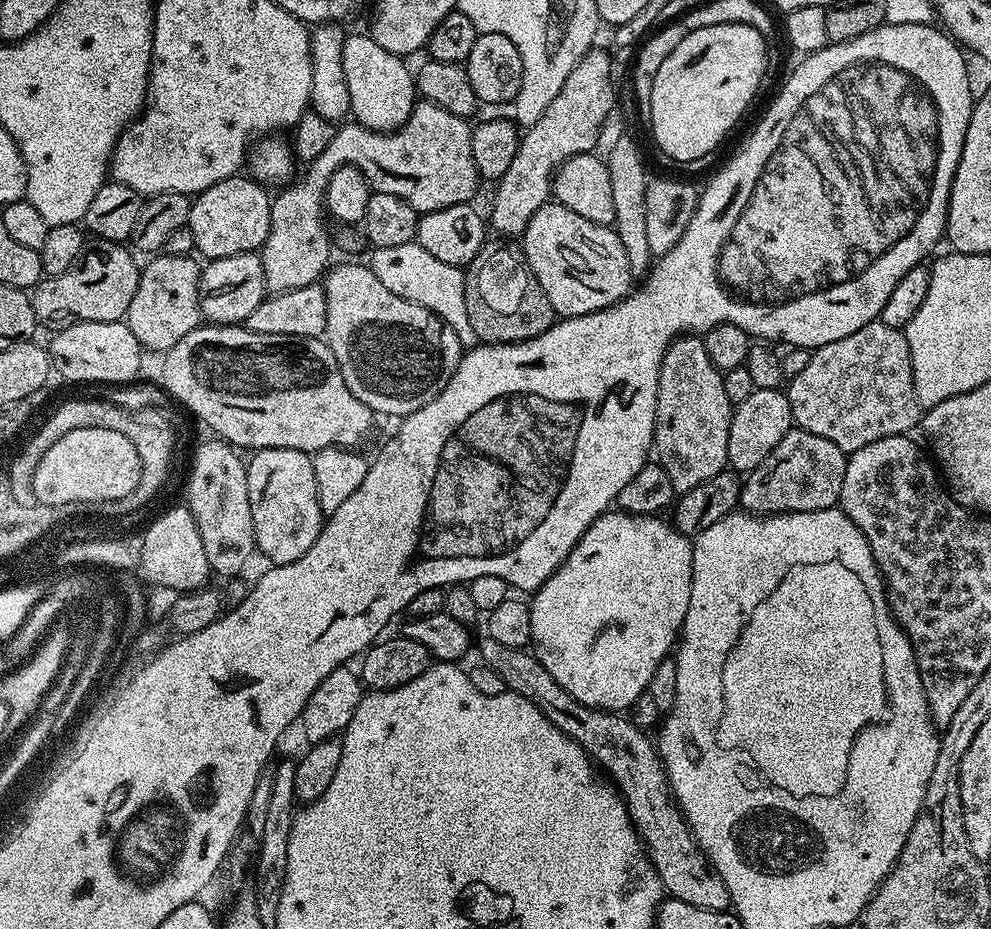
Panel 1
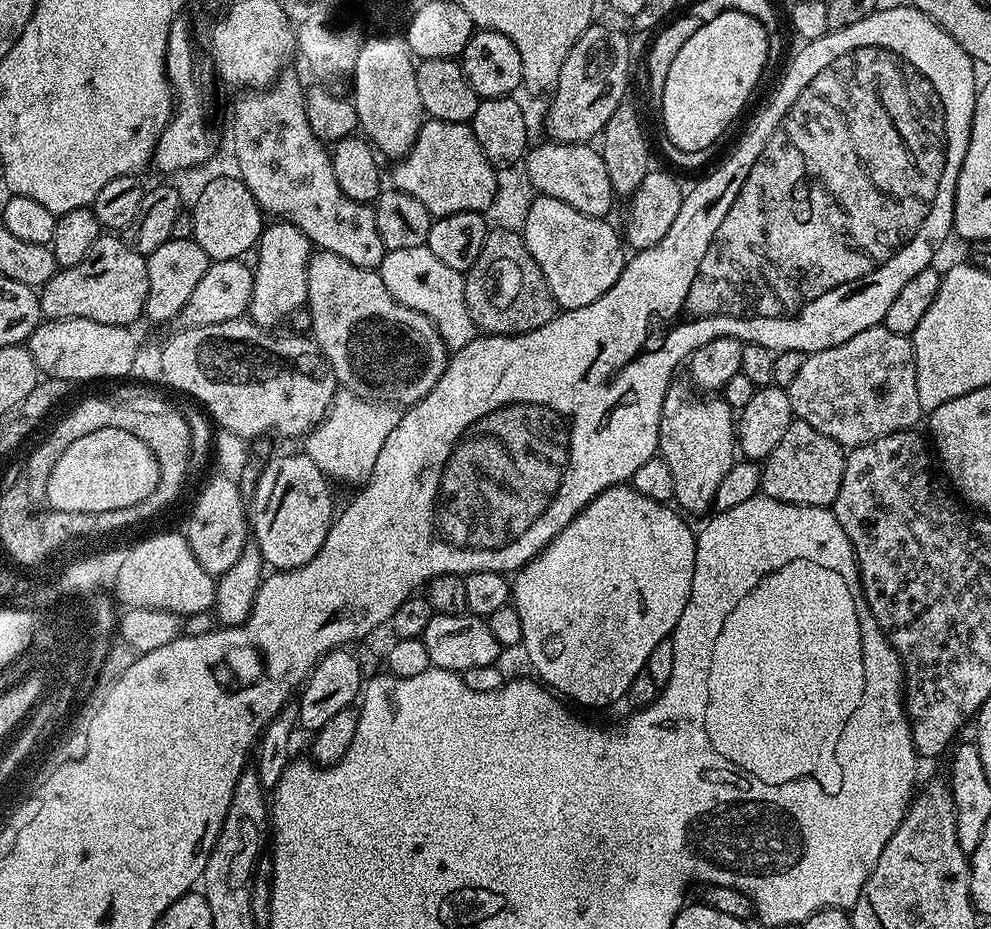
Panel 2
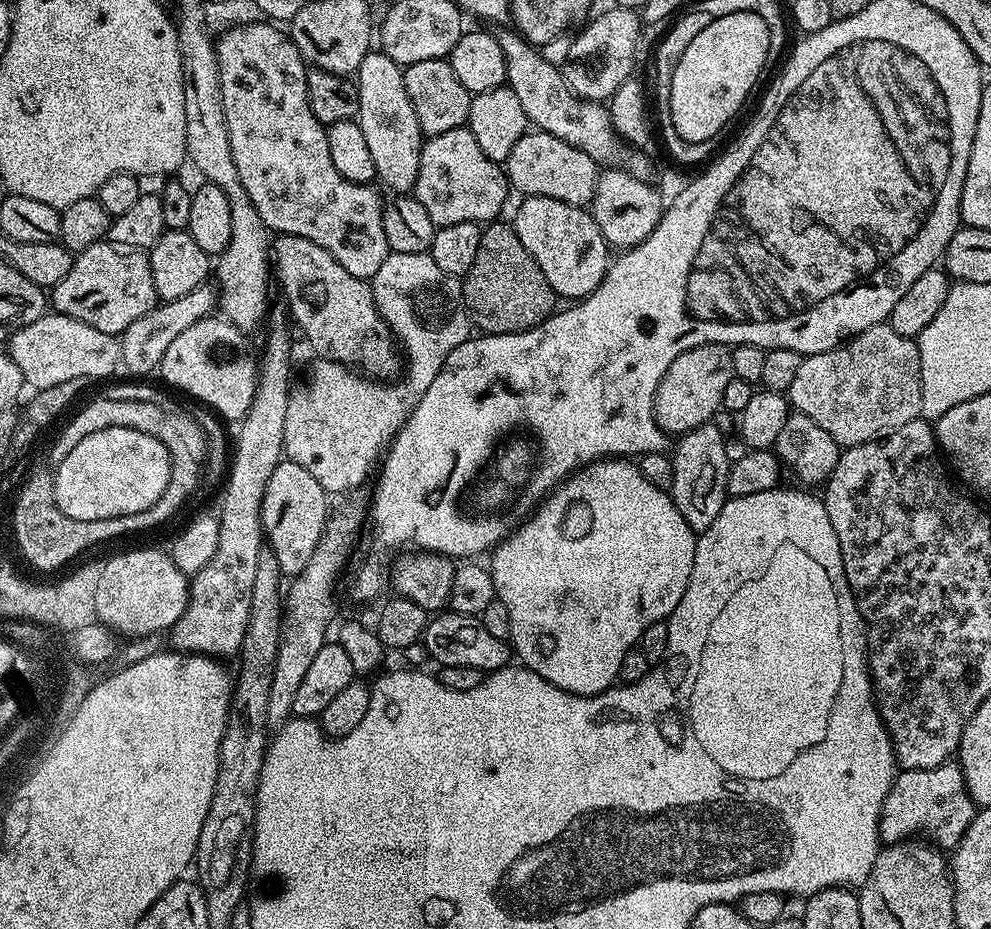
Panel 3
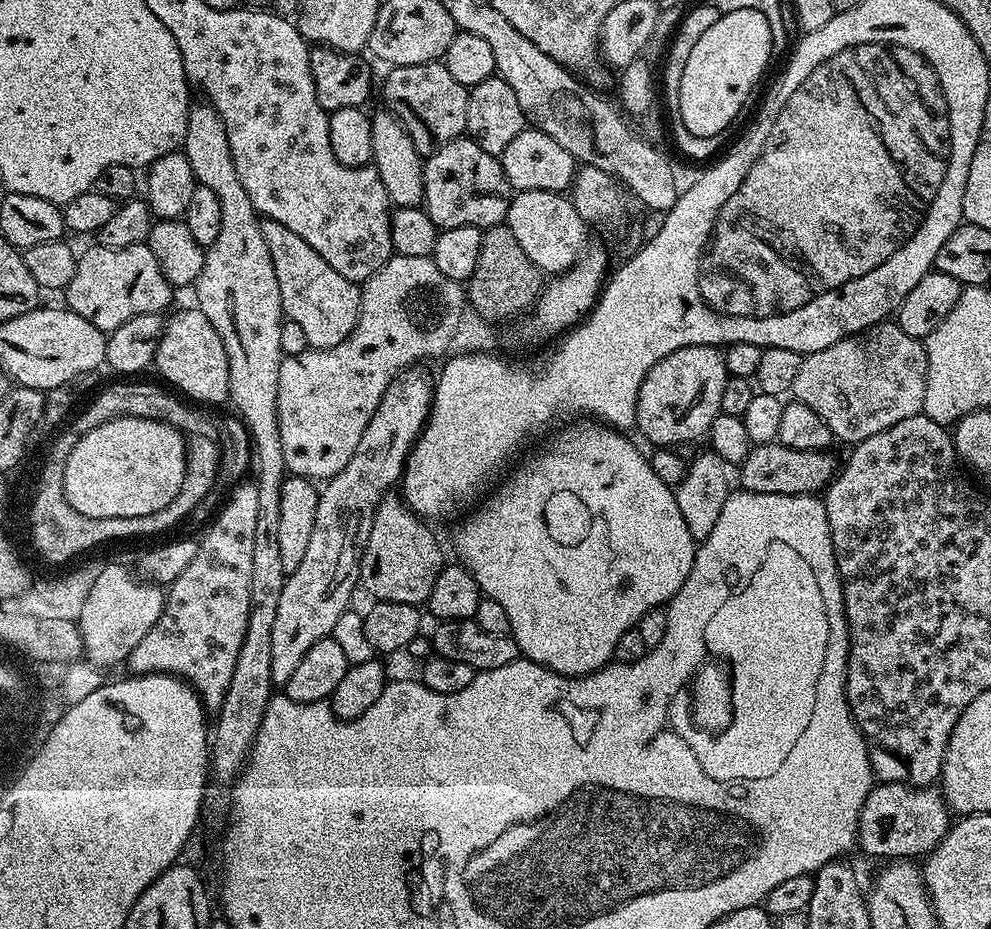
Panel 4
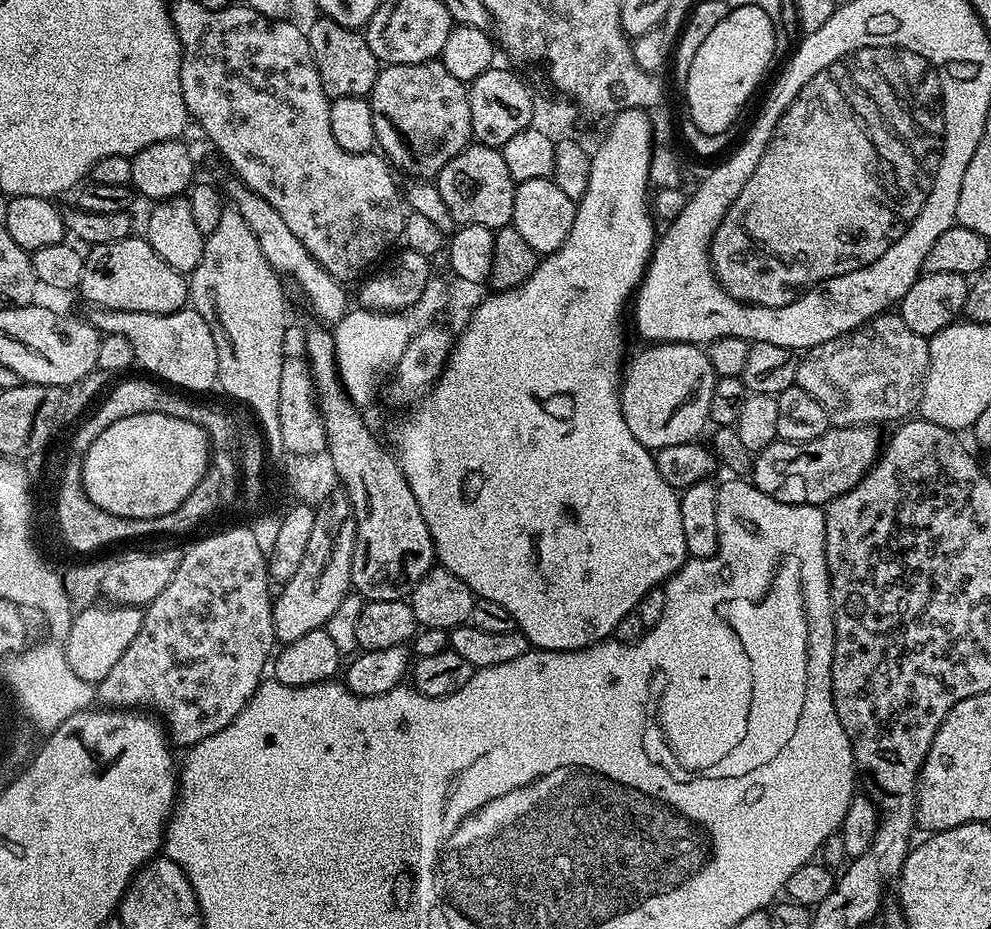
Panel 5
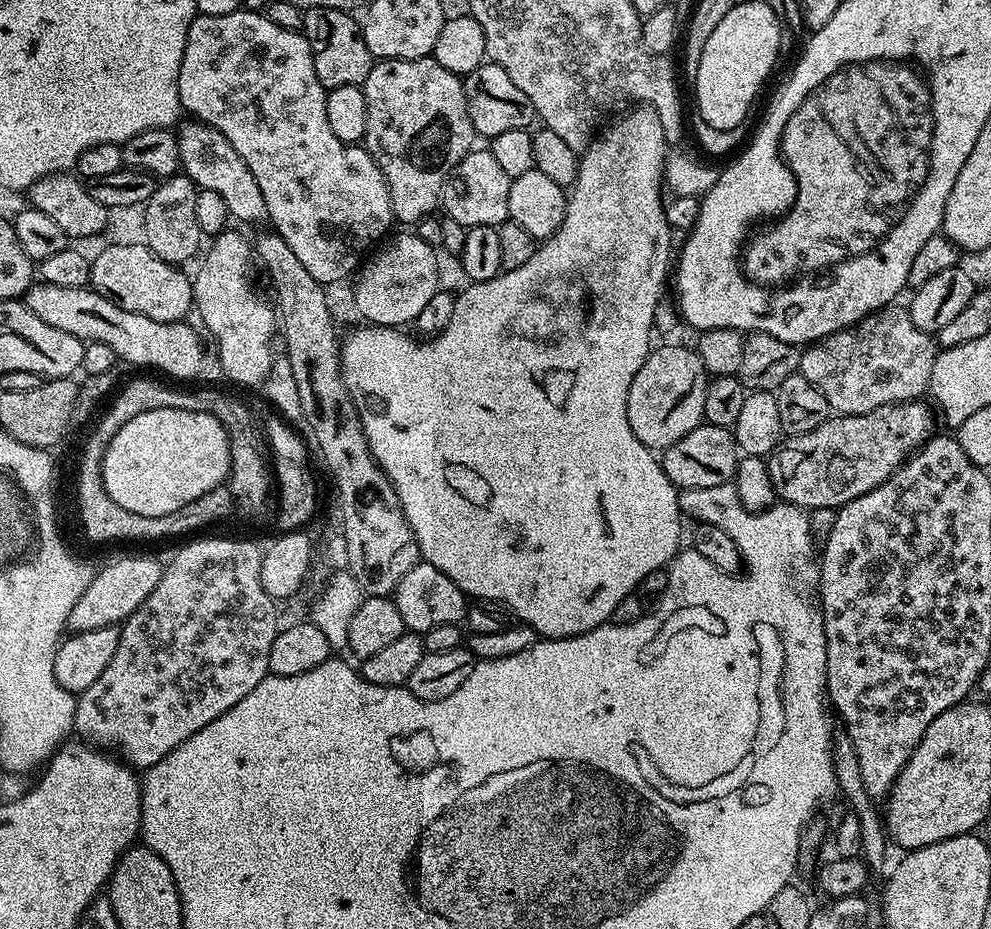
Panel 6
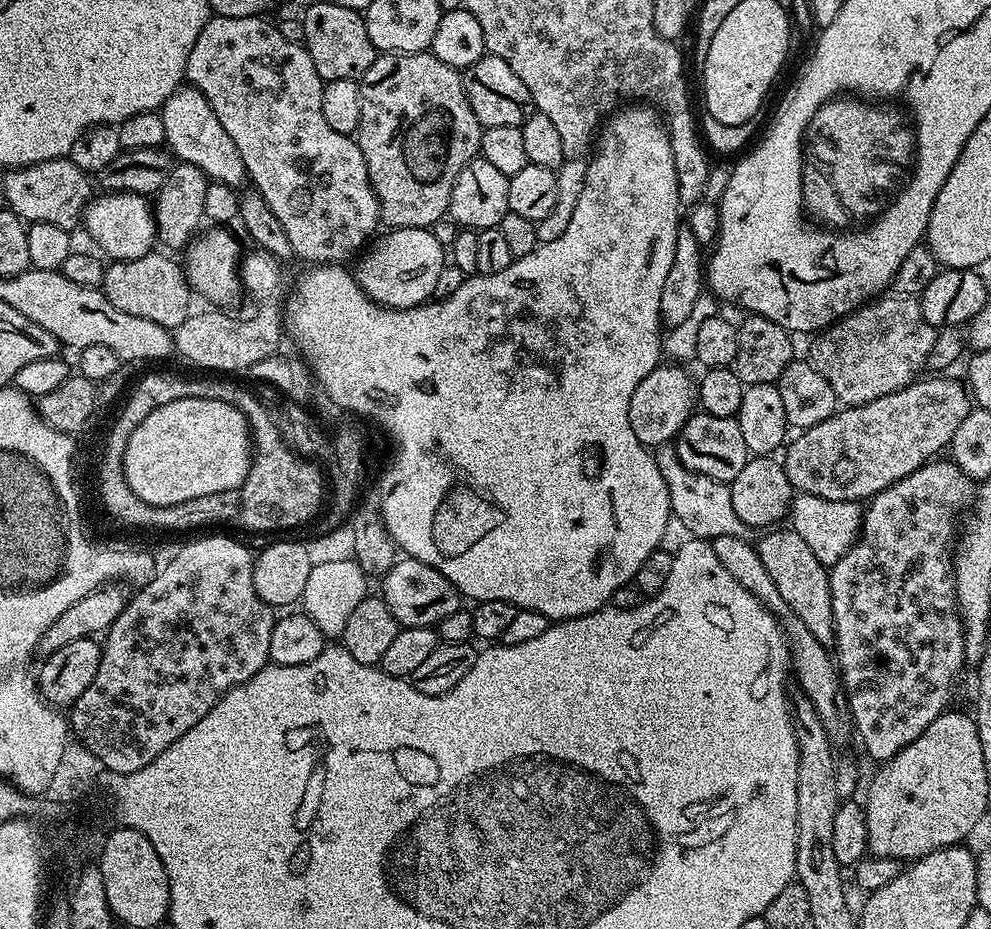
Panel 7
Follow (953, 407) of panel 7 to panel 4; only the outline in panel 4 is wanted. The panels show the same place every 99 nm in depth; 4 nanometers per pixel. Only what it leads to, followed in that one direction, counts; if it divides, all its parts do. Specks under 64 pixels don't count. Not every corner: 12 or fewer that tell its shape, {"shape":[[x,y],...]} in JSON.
{"shape":[[779,442],[752,446],[739,487],[806,496],[827,489],[837,461]]}

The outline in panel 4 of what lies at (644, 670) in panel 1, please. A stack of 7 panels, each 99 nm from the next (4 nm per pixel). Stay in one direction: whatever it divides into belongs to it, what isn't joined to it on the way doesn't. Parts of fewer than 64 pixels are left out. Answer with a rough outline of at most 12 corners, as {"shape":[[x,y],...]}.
{"shape":[[572,422],[461,522],[523,659],[613,663],[698,544],[623,431]]}

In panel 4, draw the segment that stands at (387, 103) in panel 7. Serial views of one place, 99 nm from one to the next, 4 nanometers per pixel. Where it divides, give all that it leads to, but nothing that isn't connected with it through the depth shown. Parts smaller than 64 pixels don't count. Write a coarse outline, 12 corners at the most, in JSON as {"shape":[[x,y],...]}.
{"shape":[[442,62],[393,67],[387,111],[421,157],[467,133],[468,89]]}

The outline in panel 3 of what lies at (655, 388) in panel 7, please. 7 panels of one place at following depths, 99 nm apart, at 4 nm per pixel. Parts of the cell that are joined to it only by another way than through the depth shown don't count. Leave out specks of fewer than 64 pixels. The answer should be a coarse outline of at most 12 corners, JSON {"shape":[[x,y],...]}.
{"shape":[[732,348],[678,354],[654,394],[666,434],[683,434],[721,411]]}

